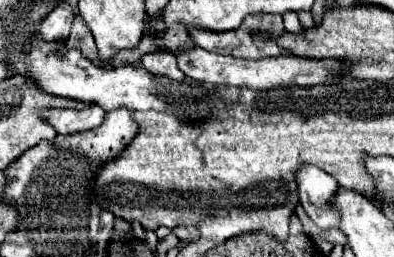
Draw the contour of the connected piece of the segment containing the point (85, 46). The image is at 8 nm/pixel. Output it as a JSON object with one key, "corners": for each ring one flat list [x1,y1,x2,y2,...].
{"corners":[[75,16,75,20,73,20,73,28,71,28,67,46,77,46,83,52,85,58,91,58,91,62,99,64,99,60,97,60,97,46,93,42,91,30,87,28,87,24,83,22,81,16]]}

